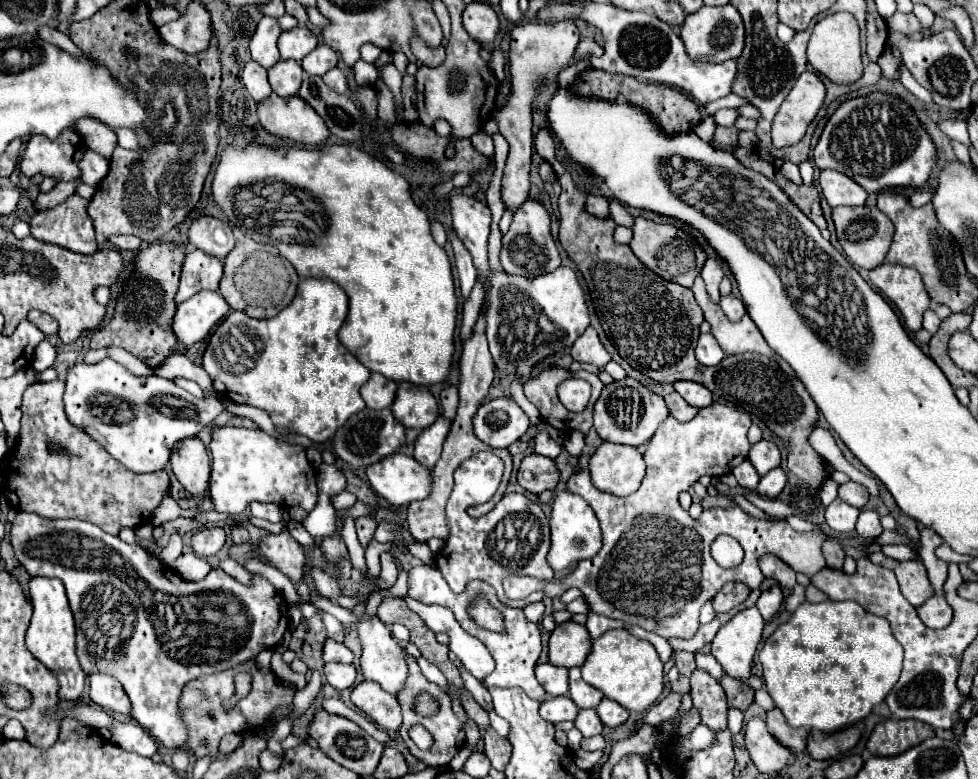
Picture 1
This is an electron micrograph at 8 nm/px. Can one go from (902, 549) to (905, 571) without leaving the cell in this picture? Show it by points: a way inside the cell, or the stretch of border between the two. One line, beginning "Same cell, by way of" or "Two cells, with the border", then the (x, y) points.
Two cells, with the border (881, 551), (886, 556), (889, 556), (890, 558), (893, 558), (897, 561), (915, 560), (918, 558)

